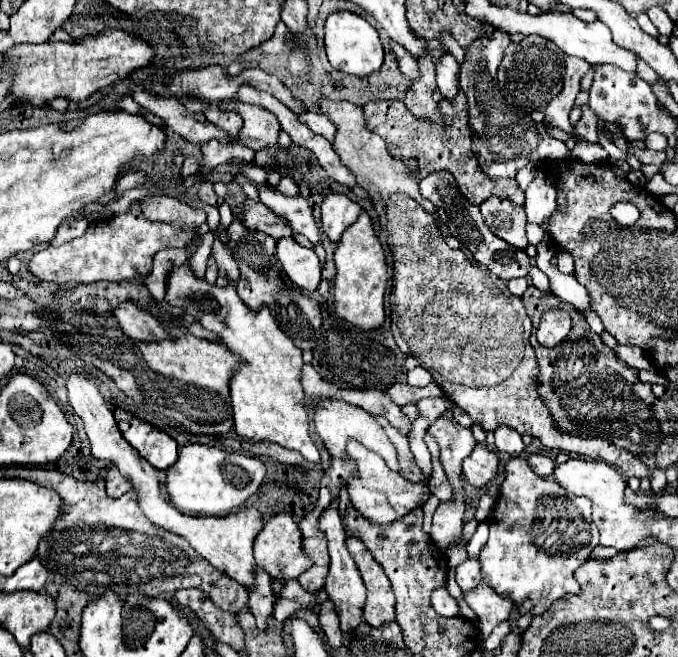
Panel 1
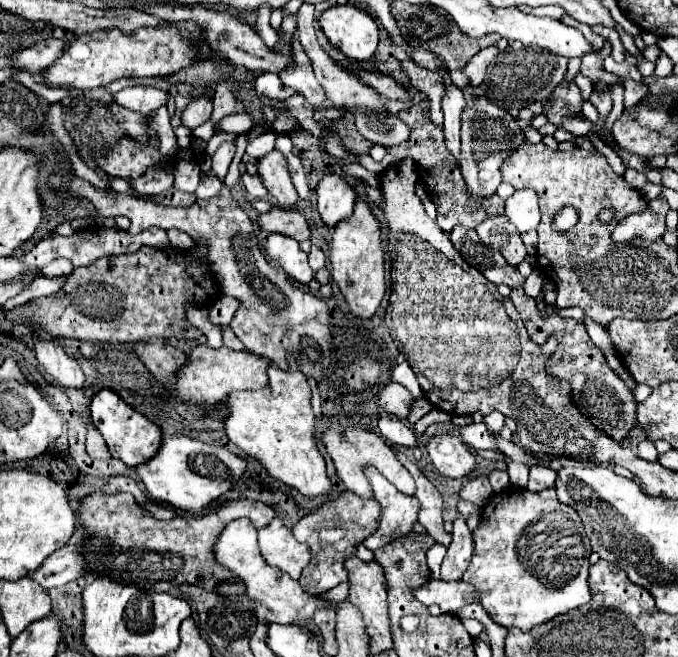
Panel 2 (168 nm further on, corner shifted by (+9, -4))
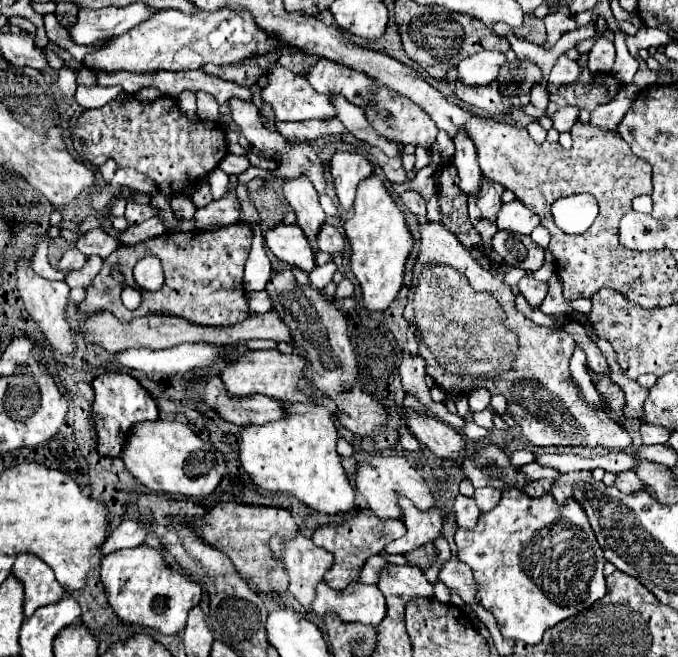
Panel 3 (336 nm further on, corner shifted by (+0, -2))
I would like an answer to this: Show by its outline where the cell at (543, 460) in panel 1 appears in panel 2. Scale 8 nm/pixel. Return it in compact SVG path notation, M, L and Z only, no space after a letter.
M533 466L529 470L529 484L527 484L527 490L531 492L541 492L545 488L553 488L555 486L555 478L557 478L557 472L549 470L549 468L543 468L543 466Z

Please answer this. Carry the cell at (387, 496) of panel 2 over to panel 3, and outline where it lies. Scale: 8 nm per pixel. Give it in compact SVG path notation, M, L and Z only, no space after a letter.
M406 496L398 500L402 510L402 520L406 524L406 534L400 540L394 540L384 548L390 554L404 554L426 542L434 542L434 538L442 532L442 516L438 508L430 508L428 512L420 512Z

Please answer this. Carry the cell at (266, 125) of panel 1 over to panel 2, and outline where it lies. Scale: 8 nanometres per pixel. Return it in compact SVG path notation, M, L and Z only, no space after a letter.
M273 150L263 160L259 160L257 174L259 174L263 186L267 188L267 192L273 194L273 198L277 198L281 208L285 208L285 210L297 208L299 196L295 192L295 186L293 186L289 168L287 168L287 160L279 150Z

